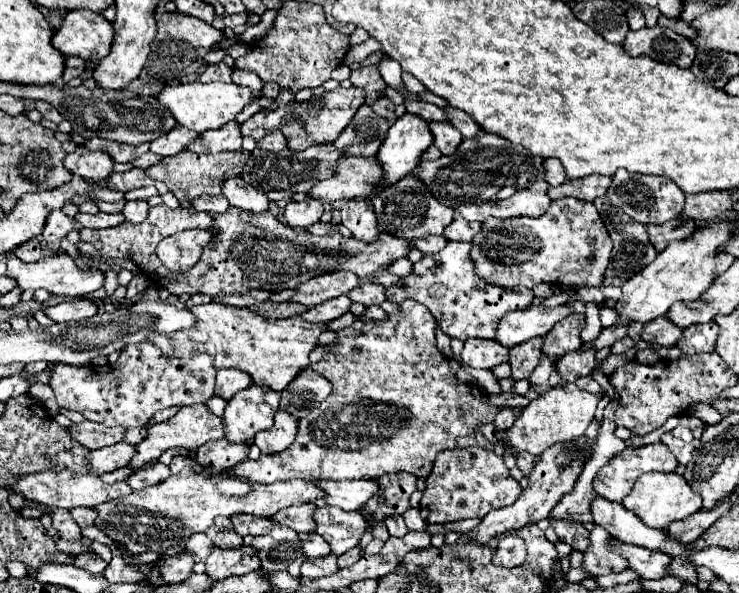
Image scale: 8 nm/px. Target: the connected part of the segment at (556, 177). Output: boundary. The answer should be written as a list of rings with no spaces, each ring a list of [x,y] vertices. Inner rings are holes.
[[[545,159],[545,161],[543,161],[543,167],[545,167],[545,175],[547,175],[547,183],[549,183],[549,185],[557,187],[557,185],[561,185],[561,183],[567,179],[565,169],[563,169],[563,165],[559,163],[559,159]]]

